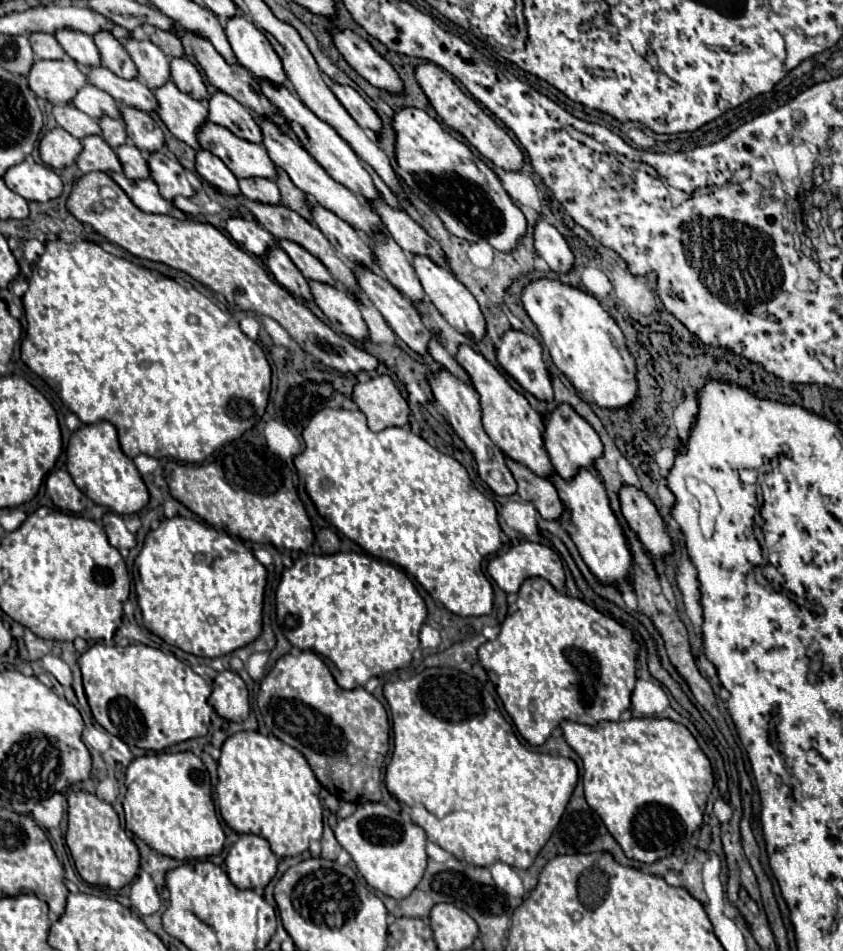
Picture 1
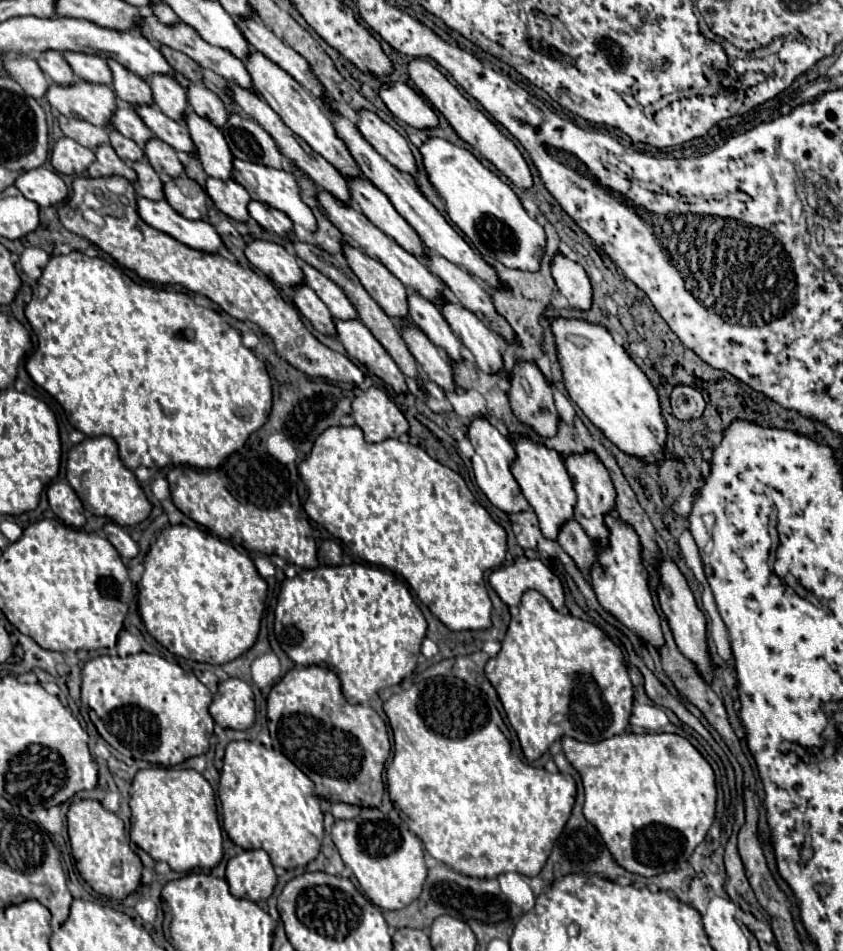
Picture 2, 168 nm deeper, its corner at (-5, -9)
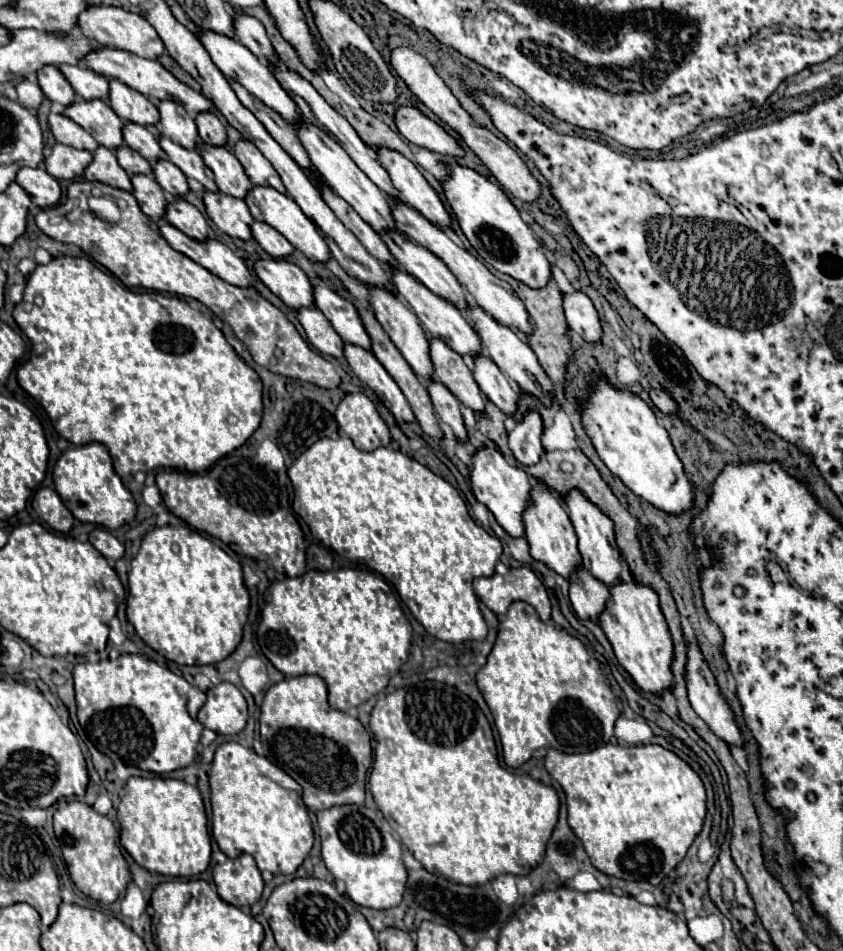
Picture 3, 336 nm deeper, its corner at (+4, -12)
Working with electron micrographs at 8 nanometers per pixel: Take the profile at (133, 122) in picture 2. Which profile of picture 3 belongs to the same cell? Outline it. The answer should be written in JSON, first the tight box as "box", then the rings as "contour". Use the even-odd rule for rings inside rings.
{"box":[124,122,166,164],"contour":[[[126,122],[124,126],[124,142],[136,150],[140,156],[144,156],[150,164],[156,164],[156,160],[166,158],[160,144],[156,144],[156,134],[152,134],[146,126]]]}

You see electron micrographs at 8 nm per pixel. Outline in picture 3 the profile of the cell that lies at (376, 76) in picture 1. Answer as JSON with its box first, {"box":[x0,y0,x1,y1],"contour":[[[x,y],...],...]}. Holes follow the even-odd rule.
{"box":[396,106,464,158],"contour":[[[410,106],[398,108],[396,126],[400,134],[416,146],[428,148],[444,156],[464,158],[464,148],[458,144],[458,140],[452,138],[440,124],[424,116],[418,108],[410,108]]]}

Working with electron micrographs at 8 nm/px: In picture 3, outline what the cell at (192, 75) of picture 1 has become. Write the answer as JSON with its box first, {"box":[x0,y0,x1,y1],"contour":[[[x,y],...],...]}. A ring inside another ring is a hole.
{"box":[196,112,228,146],"contour":[[[212,112],[198,114],[196,116],[196,126],[198,126],[202,142],[212,144],[212,146],[226,146],[228,136],[226,136],[226,128],[224,128],[218,114],[212,114]]]}

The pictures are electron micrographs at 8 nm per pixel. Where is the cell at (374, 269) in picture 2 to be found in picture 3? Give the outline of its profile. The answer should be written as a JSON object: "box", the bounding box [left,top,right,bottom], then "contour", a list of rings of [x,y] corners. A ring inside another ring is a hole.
{"box":[368,286,434,382],"contour":[[[368,286],[368,292],[372,296],[372,308],[374,308],[374,314],[378,318],[378,322],[382,324],[384,332],[390,336],[392,344],[400,350],[400,354],[404,356],[404,360],[412,366],[412,370],[424,380],[424,382],[430,382],[434,380],[434,364],[430,360],[430,348],[428,348],[428,336],[424,334],[424,326],[420,324],[418,316],[412,312],[412,308],[408,308],[404,304],[402,298],[386,292],[386,290],[380,290],[380,288],[372,288]]]}

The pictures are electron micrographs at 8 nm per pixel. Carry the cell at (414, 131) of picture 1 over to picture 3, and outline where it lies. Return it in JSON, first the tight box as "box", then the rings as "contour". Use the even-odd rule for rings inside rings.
{"box":[442,164,552,288],"contour":[[[458,164],[450,166],[450,178],[442,186],[464,236],[470,240],[486,264],[516,278],[528,288],[546,288],[552,278],[552,264],[546,258],[540,240],[534,236],[528,224],[520,218],[514,204],[498,186],[494,186],[478,172]]]}

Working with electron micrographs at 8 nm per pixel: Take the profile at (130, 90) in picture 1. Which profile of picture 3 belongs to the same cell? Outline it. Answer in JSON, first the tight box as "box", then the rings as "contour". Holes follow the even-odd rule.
{"box":[158,136,218,192],"contour":[[[158,136],[158,140],[160,140],[160,146],[166,152],[168,160],[172,164],[176,164],[188,178],[198,180],[208,192],[218,192],[218,188],[216,188],[216,184],[212,180],[212,170],[204,164],[202,156],[196,150],[186,150],[186,148],[174,144],[166,136]]]}

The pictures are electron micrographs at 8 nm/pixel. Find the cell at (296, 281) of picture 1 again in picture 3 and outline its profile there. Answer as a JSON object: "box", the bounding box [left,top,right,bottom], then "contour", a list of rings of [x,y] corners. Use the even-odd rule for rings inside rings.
{"box":[298,308,344,362],"contour":[[[302,308],[298,310],[298,320],[304,326],[310,344],[318,352],[344,362],[344,340],[340,340],[338,332],[332,328],[332,324],[328,324],[328,320],[324,320],[320,310]]]}

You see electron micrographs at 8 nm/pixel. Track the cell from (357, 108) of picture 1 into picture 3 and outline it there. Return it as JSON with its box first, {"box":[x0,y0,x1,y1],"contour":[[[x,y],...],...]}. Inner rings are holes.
{"box":[376,150,452,226],"contour":[[[376,150],[376,156],[384,170],[390,174],[394,188],[412,208],[416,208],[426,220],[430,220],[436,226],[452,226],[452,218],[446,212],[440,196],[408,158],[392,150]]]}

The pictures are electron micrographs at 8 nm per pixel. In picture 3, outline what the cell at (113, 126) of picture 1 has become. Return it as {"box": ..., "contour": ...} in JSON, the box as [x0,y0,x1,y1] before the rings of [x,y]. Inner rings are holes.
{"box":[116,144,152,176],"contour":[[[126,144],[116,150],[116,158],[118,158],[120,166],[122,166],[130,176],[136,176],[136,174],[146,174],[146,176],[150,174],[150,176],[152,176],[152,166],[150,166],[138,152],[134,152],[132,148],[128,148]]]}

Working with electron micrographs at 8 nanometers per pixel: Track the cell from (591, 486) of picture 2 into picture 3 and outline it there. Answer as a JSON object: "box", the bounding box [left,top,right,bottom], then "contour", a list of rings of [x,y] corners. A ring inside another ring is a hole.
{"box":[566,490,622,586],"contour":[[[572,490],[566,496],[566,508],[568,508],[568,516],[574,524],[576,536],[578,536],[578,548],[582,554],[582,566],[602,584],[612,586],[622,578],[622,564],[620,564],[620,550],[616,546],[614,540],[614,528],[608,516],[604,516],[590,500],[586,500],[578,490]]]}

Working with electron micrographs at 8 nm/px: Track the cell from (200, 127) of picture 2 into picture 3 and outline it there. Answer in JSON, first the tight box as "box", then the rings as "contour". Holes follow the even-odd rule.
{"box":[198,144,254,198],"contour":[[[200,144],[198,154],[204,158],[206,166],[214,172],[216,186],[222,194],[228,194],[234,198],[246,198],[246,194],[254,188],[254,184],[248,180],[244,172],[244,166],[226,148]]]}

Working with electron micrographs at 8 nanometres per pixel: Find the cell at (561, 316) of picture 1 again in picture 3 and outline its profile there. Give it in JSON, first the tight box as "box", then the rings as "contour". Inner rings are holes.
{"box":[582,376,696,516],"contour":[[[600,376],[600,380],[594,382],[588,402],[584,404],[582,422],[600,460],[636,496],[672,516],[680,516],[694,506],[696,494],[686,478],[684,464],[678,458],[666,428],[658,424],[656,414],[644,400],[630,390],[612,388],[606,378]]]}

